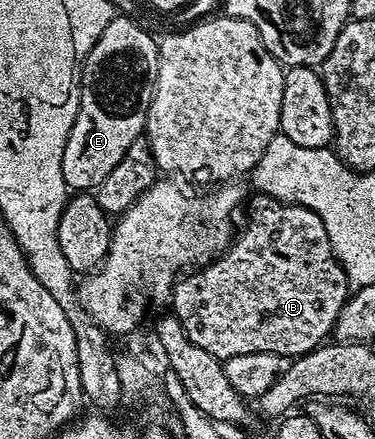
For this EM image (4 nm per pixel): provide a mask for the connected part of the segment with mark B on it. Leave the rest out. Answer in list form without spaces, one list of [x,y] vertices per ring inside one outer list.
[[[254,196],[254,199],[250,202],[250,223],[243,230],[241,227],[240,233],[231,241],[228,249],[219,254],[214,261],[206,263],[205,266],[195,269],[193,272],[183,274],[175,282],[172,291],[172,313],[175,318],[180,320],[188,340],[192,340],[192,344],[196,344],[196,348],[204,348],[204,352],[212,352],[212,356],[216,356],[220,360],[243,356],[252,352],[301,356],[323,345],[333,335],[336,320],[351,293],[352,287],[349,280],[346,279],[344,268],[339,264],[337,256],[332,252],[332,244],[328,240],[328,232],[324,228],[324,220],[320,220],[320,216],[316,216],[314,210],[309,210],[303,206],[295,206],[293,202],[282,202],[278,198]]]

